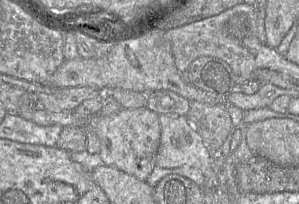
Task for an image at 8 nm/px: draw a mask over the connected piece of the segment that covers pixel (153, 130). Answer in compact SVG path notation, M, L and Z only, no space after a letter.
M20 107L18 115L41 126L61 125L63 127L91 128L100 140L99 155L103 163L132 175L141 181L147 181L156 165L155 157L161 136L159 114L147 107L123 108L118 113L108 116L85 116L75 111L49 112L44 109Z

